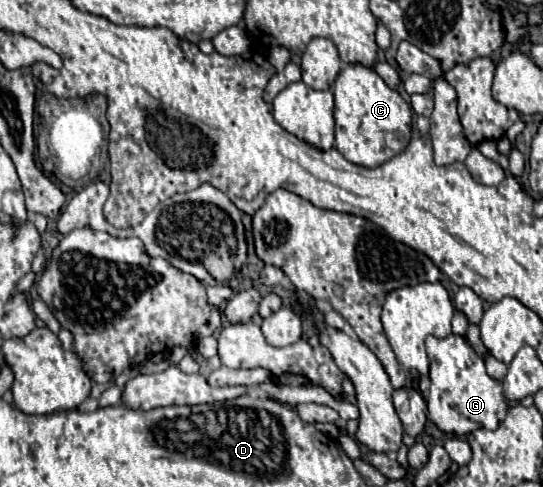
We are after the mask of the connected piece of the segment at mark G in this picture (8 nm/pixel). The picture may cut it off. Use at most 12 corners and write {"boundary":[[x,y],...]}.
{"boundary":[[428,337],[428,418],[496,429],[508,403],[466,337]]}

